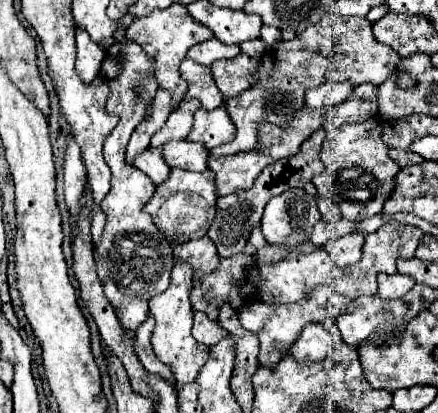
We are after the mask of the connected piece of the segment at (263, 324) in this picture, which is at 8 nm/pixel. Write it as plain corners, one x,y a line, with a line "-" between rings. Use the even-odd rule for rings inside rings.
322,286
318,290
314,290
312,294
308,294
308,298
302,298
300,302
294,304
264,304
264,302
246,302
240,308
240,322
246,330
254,332
260,340
260,364
262,366
270,366
276,364
282,354
290,348
290,344
296,342
296,338
300,336
302,328
310,322
324,322
328,318
338,318
346,306
352,300
338,296
336,292
332,292
328,286

